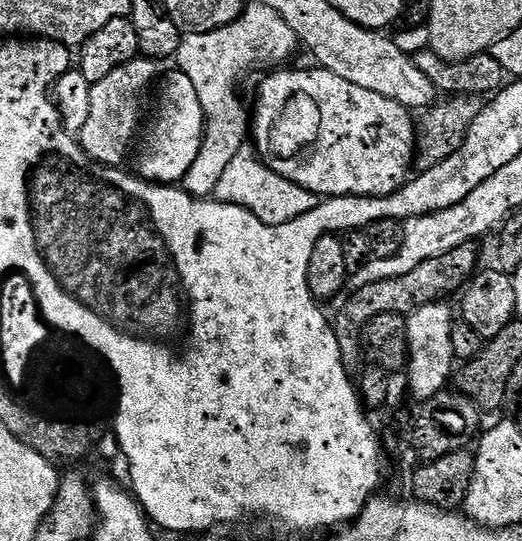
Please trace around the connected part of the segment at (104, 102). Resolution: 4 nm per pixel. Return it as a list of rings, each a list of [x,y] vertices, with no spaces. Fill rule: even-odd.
[[[137,57],[130,62],[114,69],[108,77],[92,85],[90,95],[90,116],[86,125],[78,133],[78,142],[84,152],[96,163],[107,167],[119,167],[130,151],[136,137],[142,105],[148,90],[158,75],[157,60],[147,57]]]

